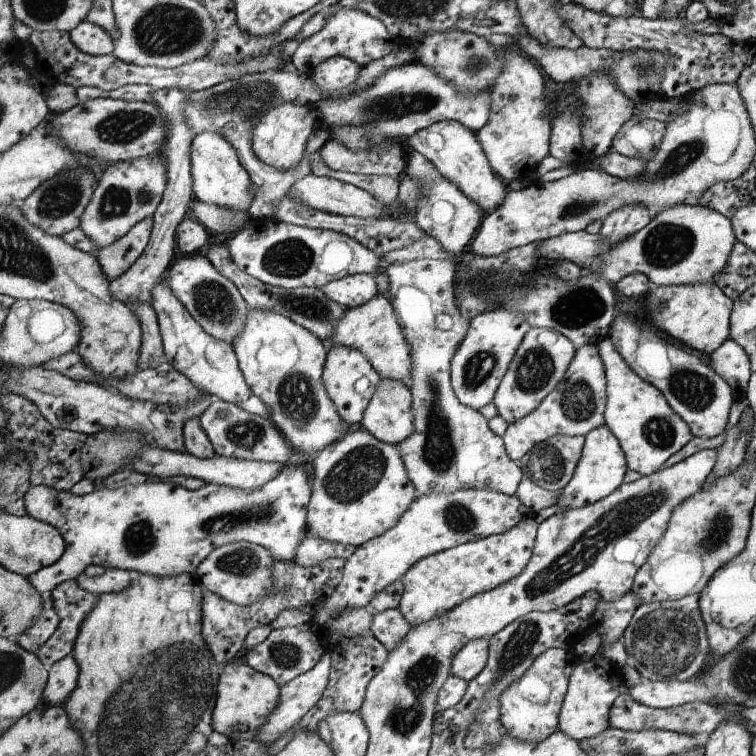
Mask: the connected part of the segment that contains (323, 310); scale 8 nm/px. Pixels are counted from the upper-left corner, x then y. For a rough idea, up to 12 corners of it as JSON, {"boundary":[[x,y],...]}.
{"boundary":[[224,244],[210,260],[253,310],[273,310],[326,344],[347,307],[322,287],[285,289],[243,272]]}

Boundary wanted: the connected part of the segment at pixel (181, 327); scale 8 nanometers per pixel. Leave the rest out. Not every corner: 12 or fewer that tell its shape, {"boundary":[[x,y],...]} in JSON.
{"boundary":[[162,279],[167,365],[201,392],[270,417],[234,345],[213,338]]}

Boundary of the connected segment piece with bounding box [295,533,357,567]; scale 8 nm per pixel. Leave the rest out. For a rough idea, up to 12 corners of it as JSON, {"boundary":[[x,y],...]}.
{"boundary":[[306,534],[308,540],[295,560],[315,566],[325,558],[347,561],[357,550],[349,544],[335,544]]}

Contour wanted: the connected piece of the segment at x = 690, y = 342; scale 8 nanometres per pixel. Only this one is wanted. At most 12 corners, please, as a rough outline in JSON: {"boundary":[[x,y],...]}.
{"boundary":[[653,286],[661,332],[697,352],[729,338],[733,301],[717,286]]}

